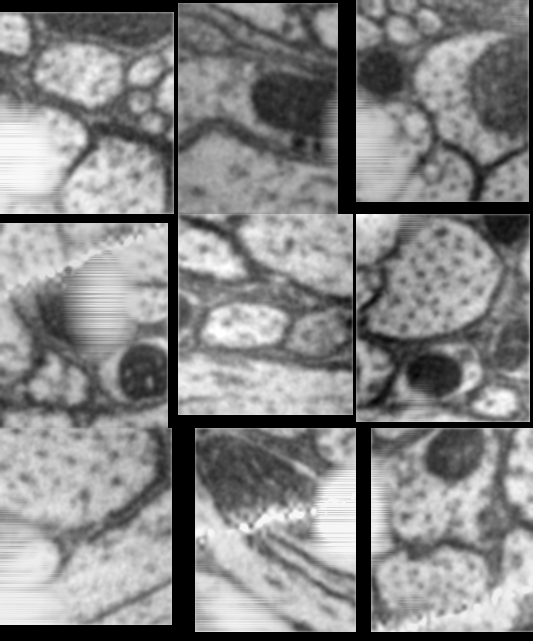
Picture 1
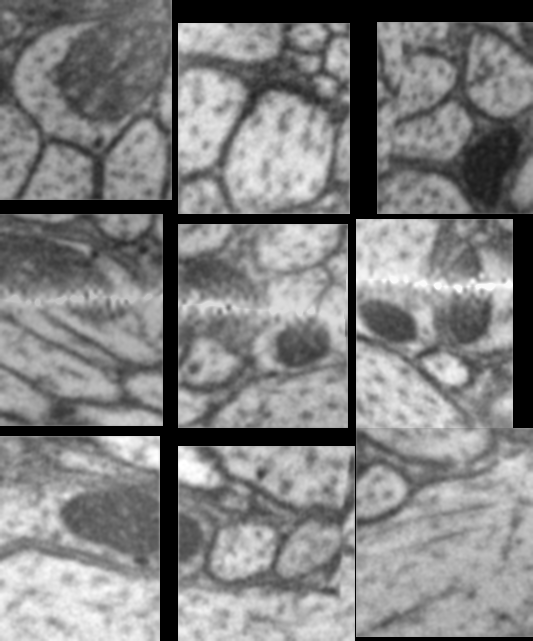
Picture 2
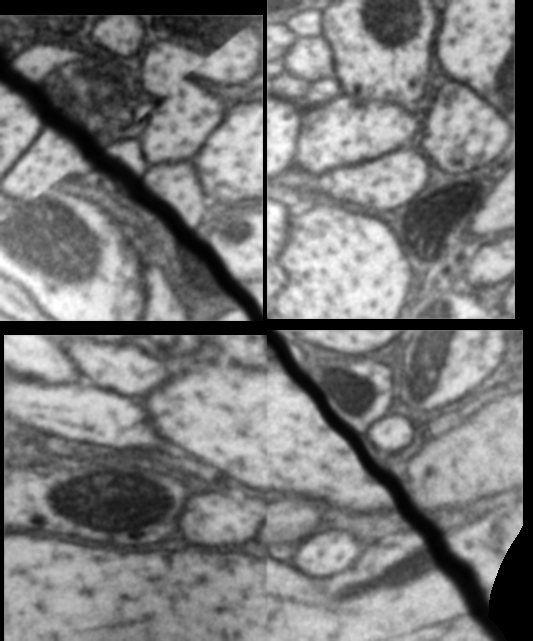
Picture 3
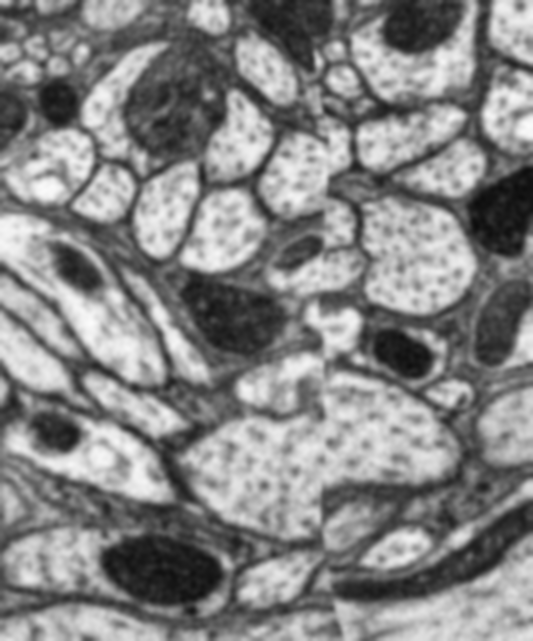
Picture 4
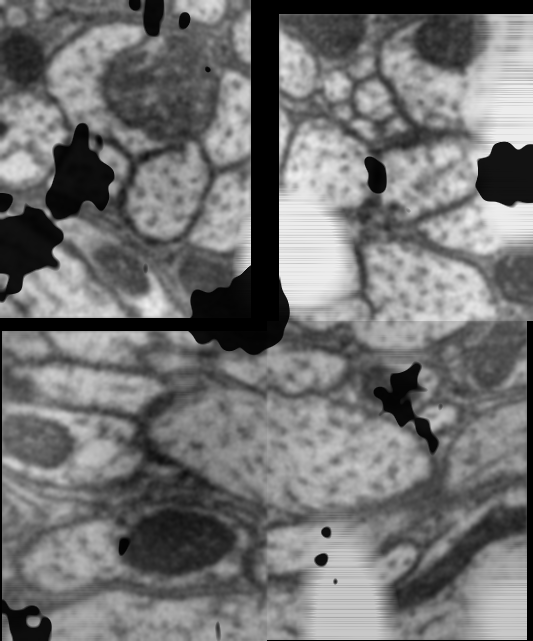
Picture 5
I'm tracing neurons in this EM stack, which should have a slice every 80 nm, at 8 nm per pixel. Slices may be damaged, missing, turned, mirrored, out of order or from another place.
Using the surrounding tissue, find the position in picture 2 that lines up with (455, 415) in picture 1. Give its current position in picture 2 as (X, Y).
(414, 369)

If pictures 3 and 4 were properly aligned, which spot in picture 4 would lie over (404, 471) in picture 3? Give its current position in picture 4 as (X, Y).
(480, 427)

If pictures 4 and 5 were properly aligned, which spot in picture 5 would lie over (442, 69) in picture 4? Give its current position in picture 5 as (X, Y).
(471, 94)

